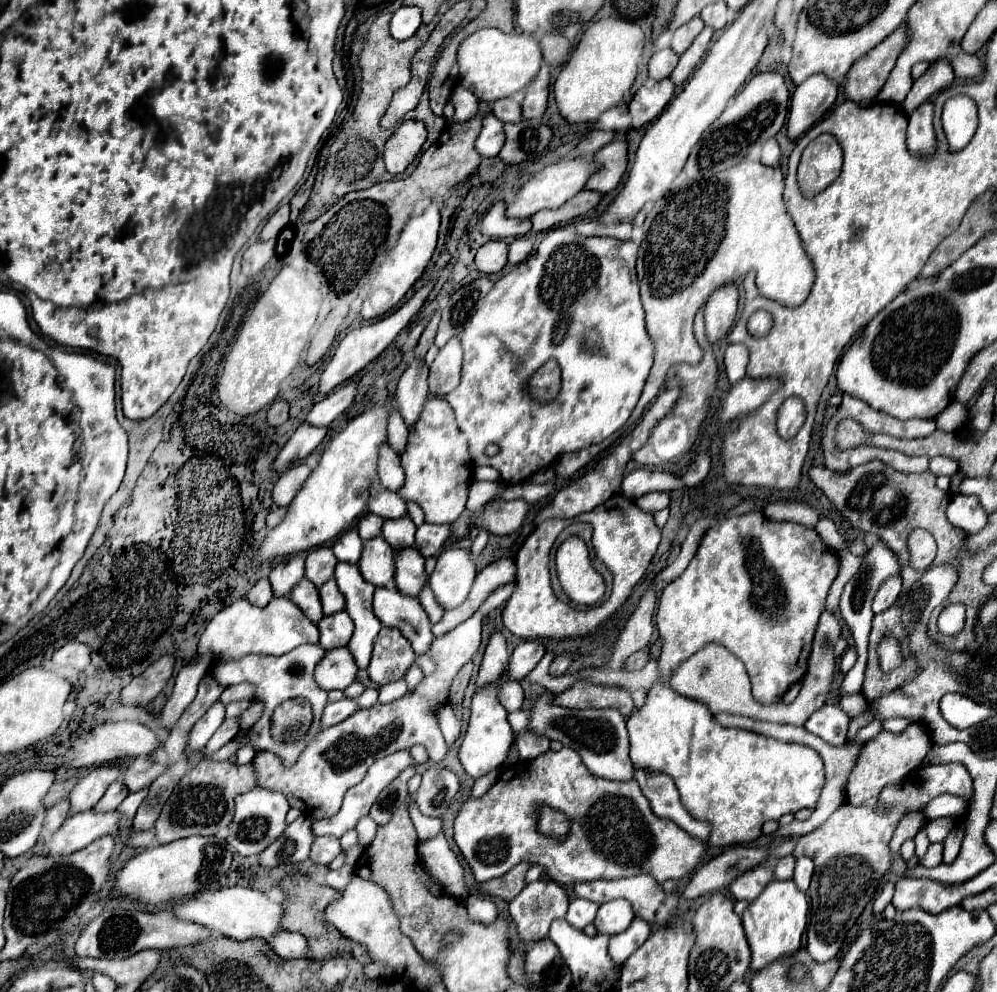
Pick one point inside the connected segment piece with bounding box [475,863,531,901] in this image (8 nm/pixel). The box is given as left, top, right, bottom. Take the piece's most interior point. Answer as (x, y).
(508, 886)

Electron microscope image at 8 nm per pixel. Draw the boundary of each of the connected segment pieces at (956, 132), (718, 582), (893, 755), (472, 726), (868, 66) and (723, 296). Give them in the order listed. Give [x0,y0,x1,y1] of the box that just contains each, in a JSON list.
[[943,95,977,151],[655,511,839,703],[847,727,931,809],[459,683,515,779],[845,23,909,103],[705,287,737,343]]

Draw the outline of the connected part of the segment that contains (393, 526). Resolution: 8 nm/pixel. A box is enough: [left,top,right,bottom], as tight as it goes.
[381,515,417,551]

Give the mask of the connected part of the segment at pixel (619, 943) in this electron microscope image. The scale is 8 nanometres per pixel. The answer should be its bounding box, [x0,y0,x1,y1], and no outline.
[609,919,651,965]

